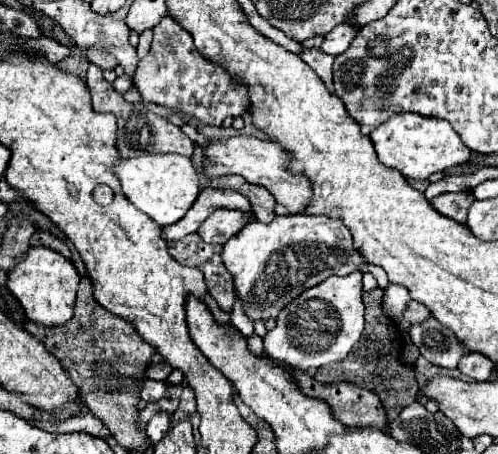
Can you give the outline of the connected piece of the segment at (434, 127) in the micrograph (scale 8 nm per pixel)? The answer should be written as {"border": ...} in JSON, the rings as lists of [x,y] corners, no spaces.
{"border":[[[397,114],[389,118],[385,124],[375,128],[371,140],[381,164],[399,170],[405,178],[411,180],[427,180],[433,172],[443,172],[453,166],[465,164],[473,156],[473,152],[469,152],[461,144],[461,138],[453,132],[449,122],[417,114]]]}

